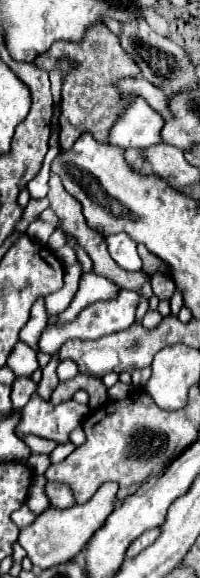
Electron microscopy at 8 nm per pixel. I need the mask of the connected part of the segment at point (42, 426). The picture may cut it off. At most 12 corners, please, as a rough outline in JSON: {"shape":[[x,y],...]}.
{"shape":[[34,394],[16,428],[62,444],[90,410]]}

